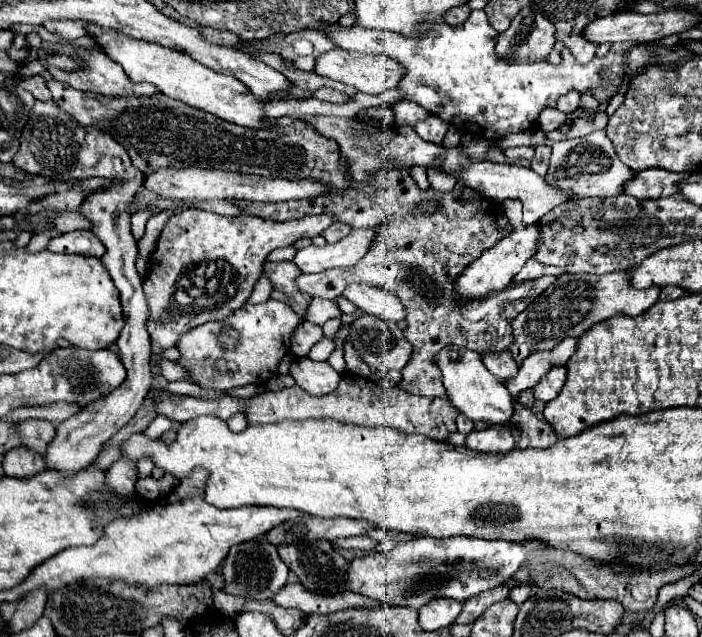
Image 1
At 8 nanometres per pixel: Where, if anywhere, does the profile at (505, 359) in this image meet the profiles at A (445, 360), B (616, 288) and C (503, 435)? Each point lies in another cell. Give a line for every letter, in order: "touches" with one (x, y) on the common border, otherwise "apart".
A: touches (489, 370)
B: touches (513, 357)
C: apart

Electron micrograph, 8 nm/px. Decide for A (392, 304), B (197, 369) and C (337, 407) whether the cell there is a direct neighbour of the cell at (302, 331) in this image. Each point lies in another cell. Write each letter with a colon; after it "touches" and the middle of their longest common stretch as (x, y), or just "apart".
A: apart
B: touches (291, 335)
C: apart

